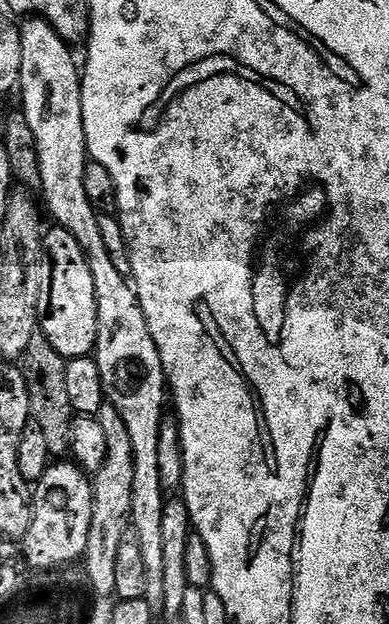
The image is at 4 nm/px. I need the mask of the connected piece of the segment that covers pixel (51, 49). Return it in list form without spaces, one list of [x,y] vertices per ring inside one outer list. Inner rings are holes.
[[[29,17],[20,24],[23,41],[23,73],[21,74],[20,110],[25,112],[27,122],[34,134],[34,145],[37,147],[39,173],[41,174],[40,194],[45,194],[44,208],[52,222],[58,227],[67,229],[75,241],[85,251],[87,265],[91,265],[91,278],[95,280],[95,301],[97,302],[97,346],[95,358],[99,365],[99,377],[103,381],[105,402],[123,417],[123,425],[127,425],[127,434],[131,437],[131,449],[135,452],[135,486],[131,492],[131,530],[139,537],[139,550],[143,553],[143,569],[147,572],[147,589],[144,599],[153,608],[161,607],[163,601],[163,509],[167,502],[167,492],[159,481],[159,429],[163,412],[167,407],[167,384],[163,361],[159,361],[159,349],[155,349],[155,341],[151,337],[151,329],[147,329],[147,317],[143,317],[143,309],[137,300],[137,292],[130,280],[119,269],[115,269],[115,261],[111,261],[111,253],[107,253],[107,244],[103,242],[103,232],[99,230],[97,216],[99,212],[87,201],[86,186],[83,175],[91,162],[87,149],[87,137],[83,129],[83,97],[81,96],[82,68],[73,60],[74,48],[65,42],[65,38],[45,19]]]

